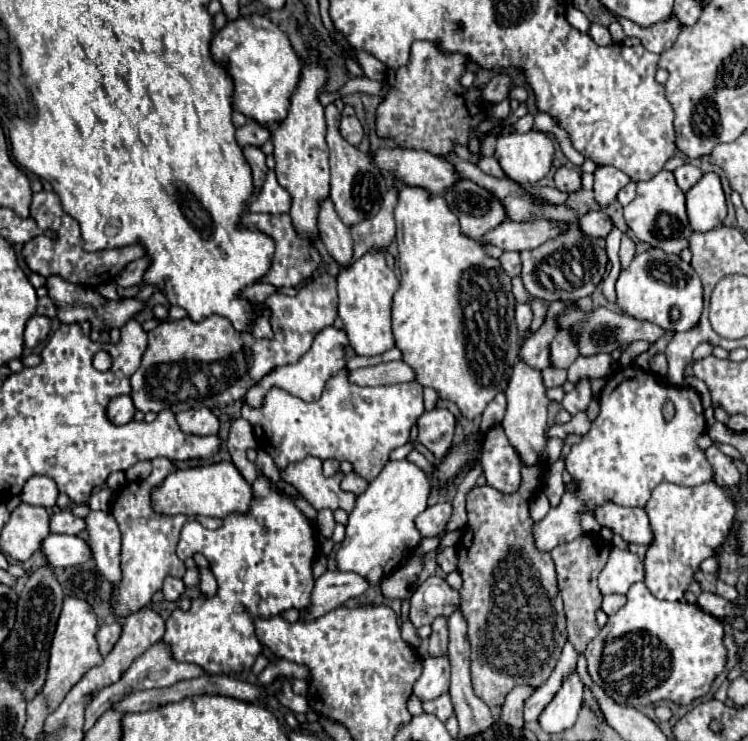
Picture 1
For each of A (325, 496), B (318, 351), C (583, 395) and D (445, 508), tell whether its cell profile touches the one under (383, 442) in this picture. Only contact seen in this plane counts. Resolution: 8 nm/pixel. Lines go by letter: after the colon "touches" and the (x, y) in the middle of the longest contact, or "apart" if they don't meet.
A: touches (302, 460)
B: touches (293, 394)
C: apart
D: apart

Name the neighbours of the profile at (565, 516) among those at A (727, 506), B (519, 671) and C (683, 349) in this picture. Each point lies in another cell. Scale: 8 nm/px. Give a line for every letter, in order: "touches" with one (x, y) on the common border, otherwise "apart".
A: touches (675, 484)
B: touches (535, 541)
C: touches (672, 384)

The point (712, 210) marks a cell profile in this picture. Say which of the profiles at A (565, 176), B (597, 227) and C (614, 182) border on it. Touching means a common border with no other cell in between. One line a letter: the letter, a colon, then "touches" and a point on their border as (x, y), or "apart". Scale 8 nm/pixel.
A: apart
B: apart
C: apart

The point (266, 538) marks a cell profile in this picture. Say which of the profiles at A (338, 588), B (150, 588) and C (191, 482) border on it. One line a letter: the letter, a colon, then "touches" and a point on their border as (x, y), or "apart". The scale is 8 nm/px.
A: touches (311, 595)
B: touches (178, 541)
C: touches (247, 509)

